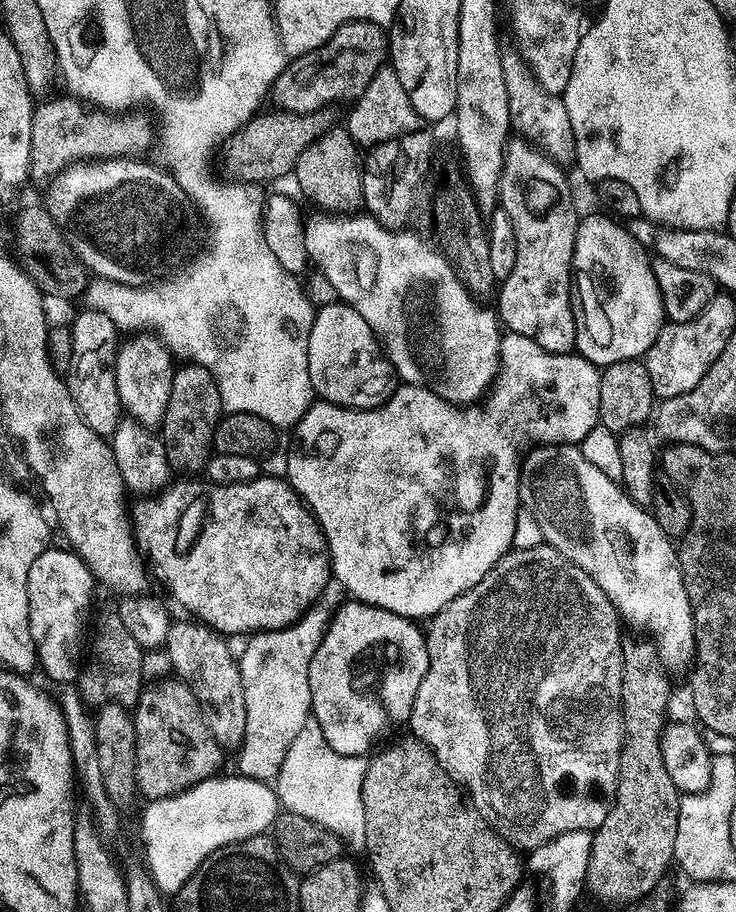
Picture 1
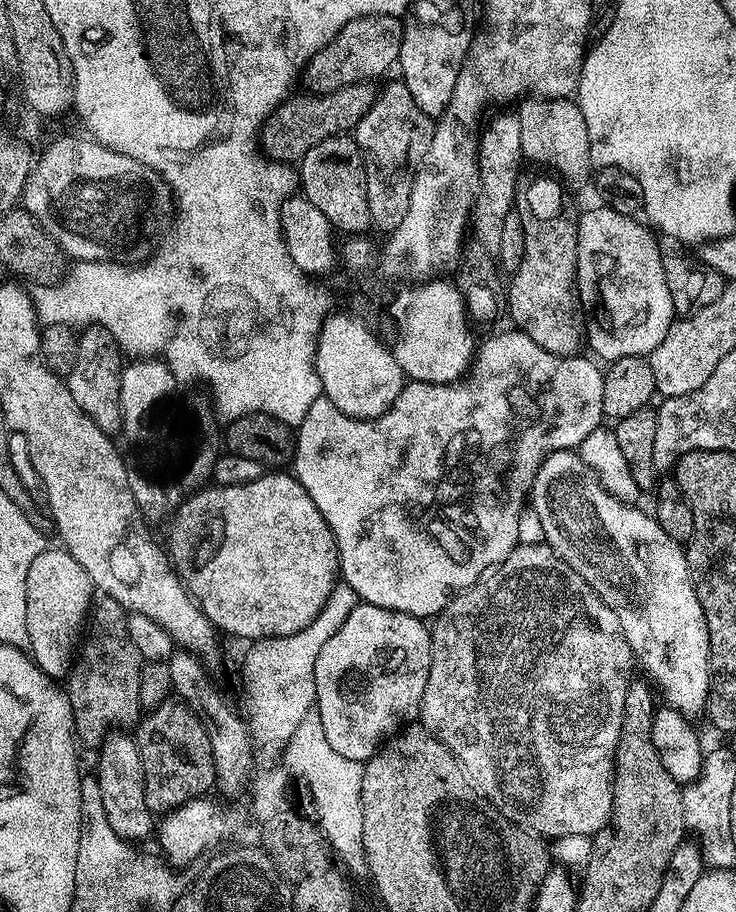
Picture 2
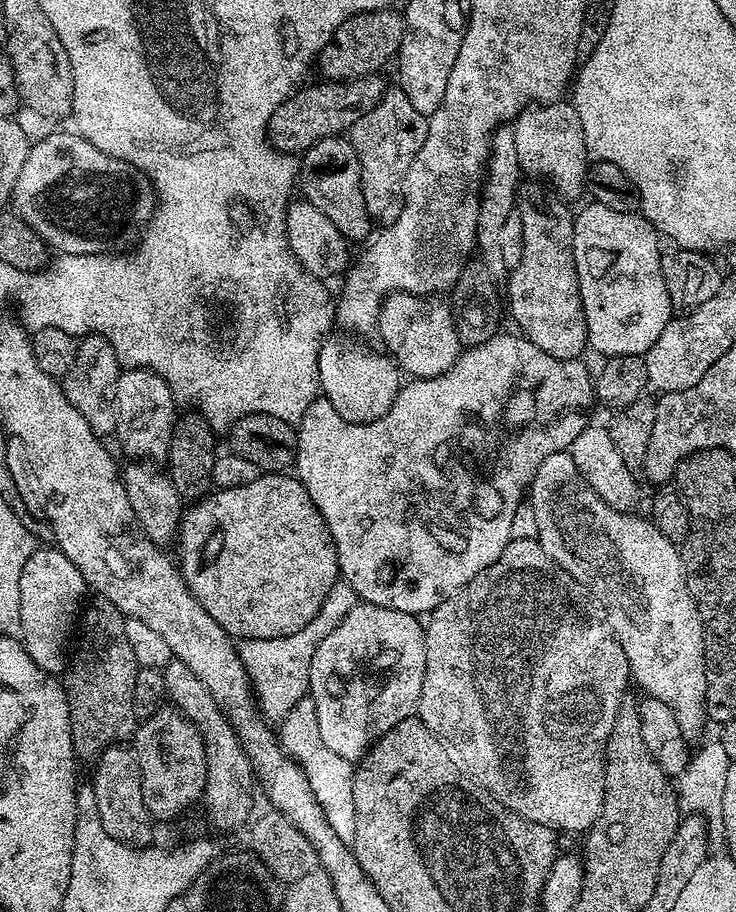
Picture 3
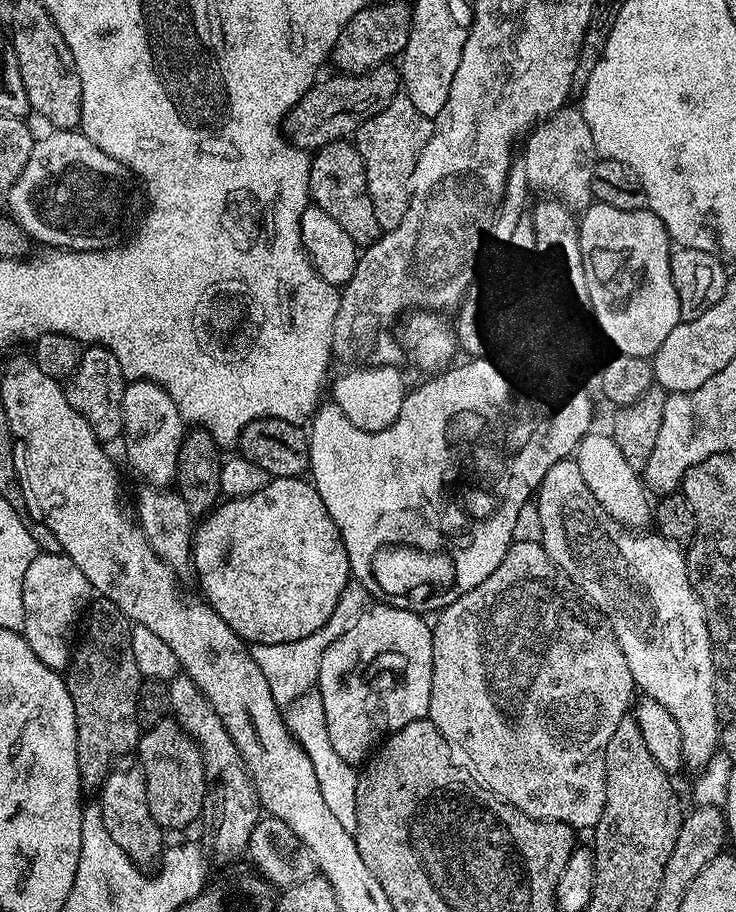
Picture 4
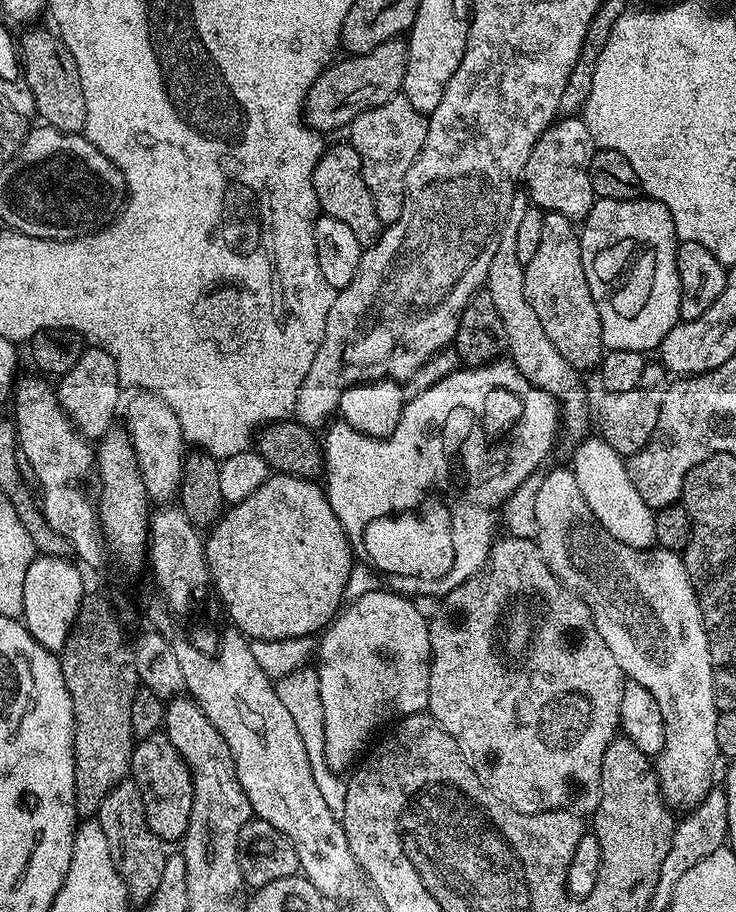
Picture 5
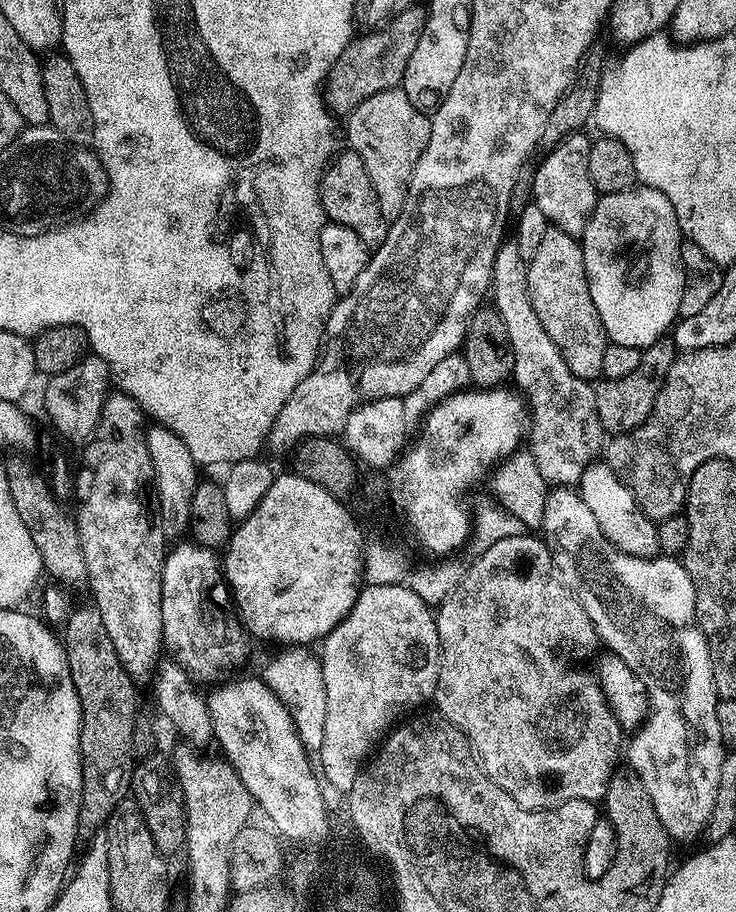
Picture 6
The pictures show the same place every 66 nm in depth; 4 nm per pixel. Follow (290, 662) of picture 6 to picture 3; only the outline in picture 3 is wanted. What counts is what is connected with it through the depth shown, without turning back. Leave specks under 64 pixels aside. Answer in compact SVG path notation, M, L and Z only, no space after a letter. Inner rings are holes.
M310 698L299 700L294 710L286 718L283 725L282 744L285 749L298 761L305 775L308 776L309 784L312 787L314 798L317 799L326 821L334 828L338 838L347 842L356 839L356 810L354 808L354 780L356 774L353 761L346 758L338 758L334 750L322 742L318 730L318 714L316 704ZM288 724L288 725L287 725Z

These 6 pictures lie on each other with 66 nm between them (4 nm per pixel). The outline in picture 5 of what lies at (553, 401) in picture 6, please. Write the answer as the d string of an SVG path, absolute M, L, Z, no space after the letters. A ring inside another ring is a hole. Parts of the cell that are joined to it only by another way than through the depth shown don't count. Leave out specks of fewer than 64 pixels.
M518 190L511 200L510 210L505 212L504 221L500 227L497 253L487 270L485 289L492 301L506 330L507 355L517 370L536 388L550 393L560 399L562 405L562 420L572 432L582 432L588 426L588 396L581 385L581 373L577 371L556 346L548 339L542 329L536 313L524 293L524 264L518 259L517 235L523 215L530 207L530 198L525 191Z

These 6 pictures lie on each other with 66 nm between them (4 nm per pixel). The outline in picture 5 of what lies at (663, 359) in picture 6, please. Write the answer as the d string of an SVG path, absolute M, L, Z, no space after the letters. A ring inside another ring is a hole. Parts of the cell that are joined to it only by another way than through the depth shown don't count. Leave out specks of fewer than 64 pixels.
M648 362L645 363L642 379L638 386L634 386L634 390L614 392L603 397L604 413L600 416L599 435L619 456L631 458L647 446L658 426L658 414L662 414L662 402L666 398L669 383L668 369L659 362Z

